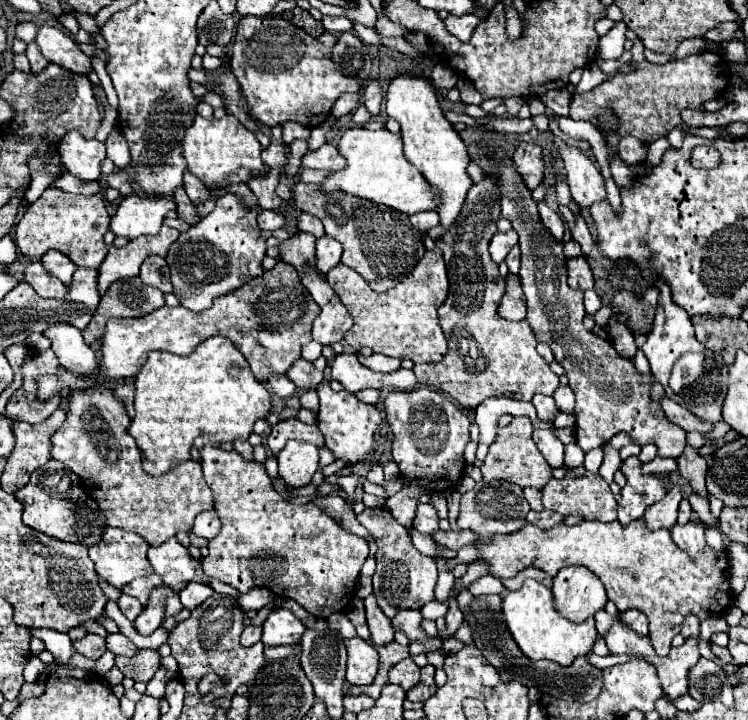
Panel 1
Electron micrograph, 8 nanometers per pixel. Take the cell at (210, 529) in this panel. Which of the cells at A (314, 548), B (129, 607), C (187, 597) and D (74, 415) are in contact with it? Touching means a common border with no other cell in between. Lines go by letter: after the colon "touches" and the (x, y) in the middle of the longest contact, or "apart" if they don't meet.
A: touches (220, 523)
B: apart
C: apart
D: touches (197, 515)

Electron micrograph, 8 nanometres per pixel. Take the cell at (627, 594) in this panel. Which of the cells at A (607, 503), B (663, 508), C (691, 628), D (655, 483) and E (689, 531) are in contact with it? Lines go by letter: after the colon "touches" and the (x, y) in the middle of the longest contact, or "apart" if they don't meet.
A: touches (599, 521)
B: touches (652, 528)
C: touches (683, 619)
D: touches (629, 521)
E: touches (683, 550)

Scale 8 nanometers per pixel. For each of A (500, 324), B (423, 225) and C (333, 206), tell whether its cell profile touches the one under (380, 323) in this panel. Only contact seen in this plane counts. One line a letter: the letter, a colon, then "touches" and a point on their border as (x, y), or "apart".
A: touches (437, 311)
B: apart
C: touches (367, 282)

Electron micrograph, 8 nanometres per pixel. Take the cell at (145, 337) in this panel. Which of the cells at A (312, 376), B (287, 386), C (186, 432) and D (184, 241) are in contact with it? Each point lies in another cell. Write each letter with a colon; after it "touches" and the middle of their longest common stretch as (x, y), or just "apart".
A: touches (291, 365)
B: touches (274, 374)
C: touches (196, 346)
D: touches (219, 296)

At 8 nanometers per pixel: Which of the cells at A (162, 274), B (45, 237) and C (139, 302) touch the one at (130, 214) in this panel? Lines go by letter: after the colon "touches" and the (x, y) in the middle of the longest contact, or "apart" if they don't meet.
A: apart
B: touches (109, 221)
C: apart

